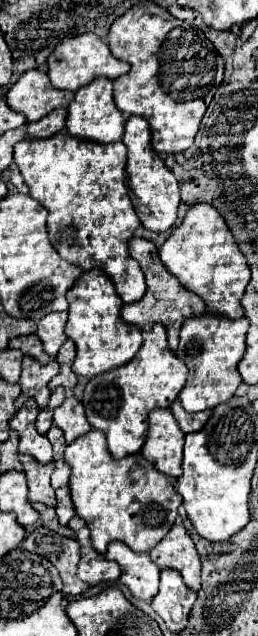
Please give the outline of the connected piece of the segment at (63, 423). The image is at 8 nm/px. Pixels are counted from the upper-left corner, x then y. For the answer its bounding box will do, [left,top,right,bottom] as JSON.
[54,397,92,443]

